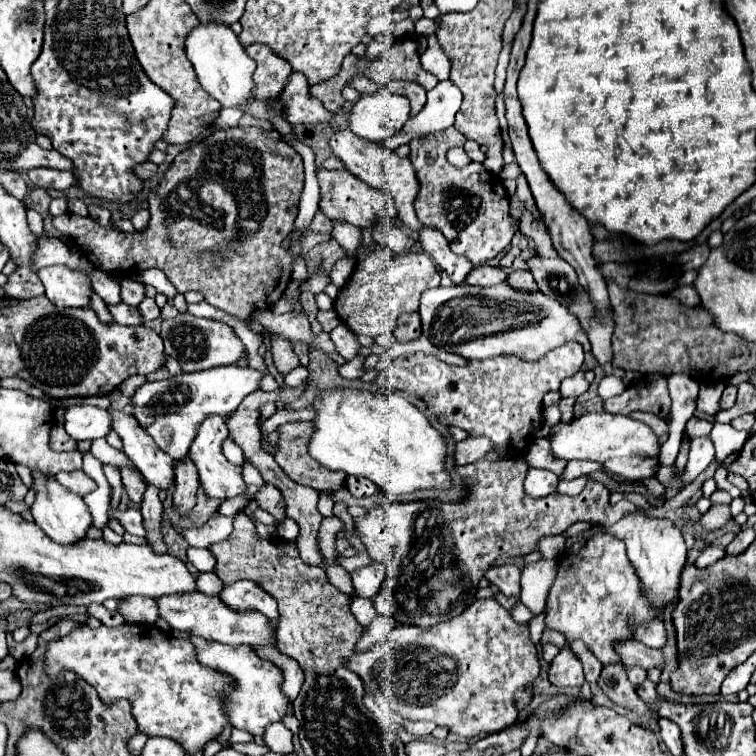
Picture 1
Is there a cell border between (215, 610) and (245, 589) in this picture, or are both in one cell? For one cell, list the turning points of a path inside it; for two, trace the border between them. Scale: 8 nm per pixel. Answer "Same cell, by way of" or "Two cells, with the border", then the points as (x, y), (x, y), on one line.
Two cells, with the border (219, 596), (228, 608), (241, 611), (255, 610), (265, 614), (270, 619), (271, 625), (274, 628)

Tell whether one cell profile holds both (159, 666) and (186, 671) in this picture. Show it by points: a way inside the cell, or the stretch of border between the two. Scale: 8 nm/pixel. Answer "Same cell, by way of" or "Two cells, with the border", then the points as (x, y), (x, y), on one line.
Same cell, by way of (171, 668)

